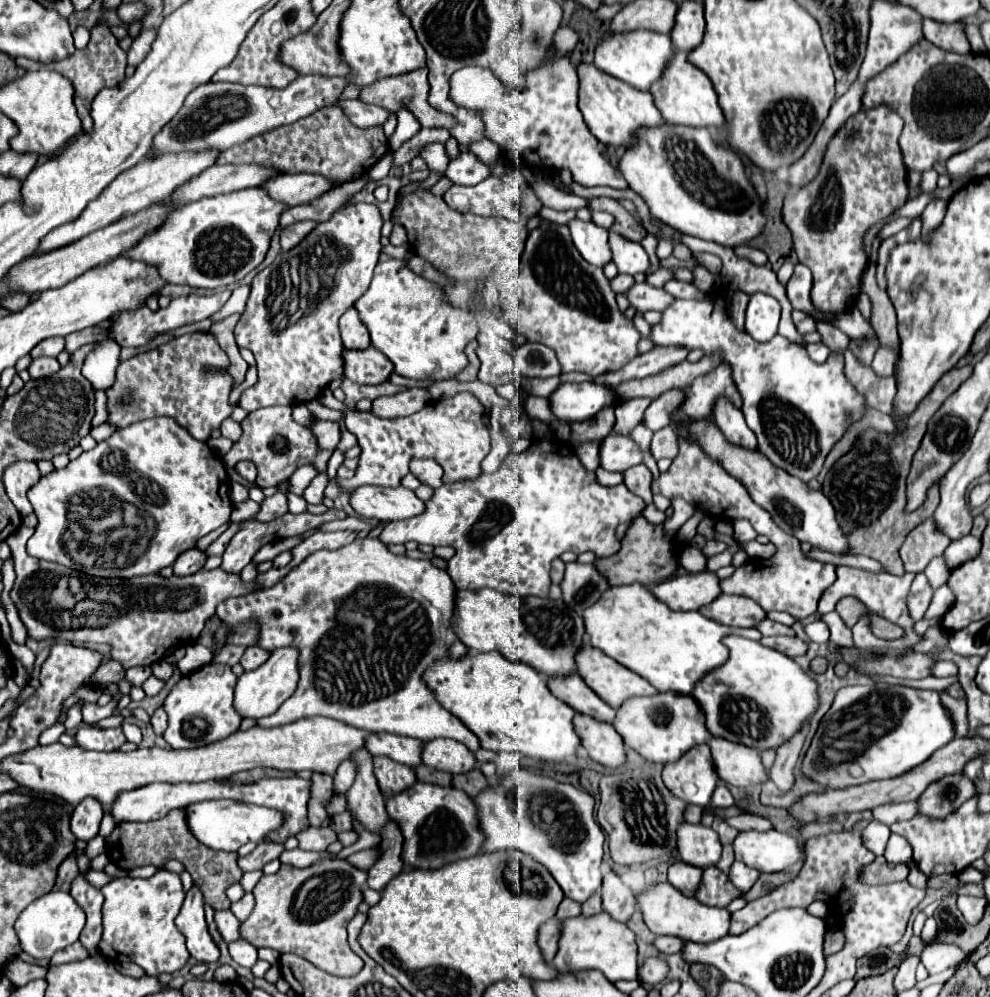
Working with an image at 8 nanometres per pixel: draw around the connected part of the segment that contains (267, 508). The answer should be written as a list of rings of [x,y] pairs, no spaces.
[[[275,493],[271,497],[265,497],[265,501],[261,503],[261,511],[255,515],[257,521],[273,521],[281,515],[285,515],[287,509],[287,495],[285,493]]]

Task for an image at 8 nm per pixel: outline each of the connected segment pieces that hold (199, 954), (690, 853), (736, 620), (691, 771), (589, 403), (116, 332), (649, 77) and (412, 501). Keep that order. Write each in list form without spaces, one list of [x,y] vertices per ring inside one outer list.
[[[197,887],[187,891],[185,903],[181,907],[181,913],[175,919],[175,925],[185,935],[187,949],[195,961],[215,963],[219,959],[219,949],[207,931],[205,913],[203,913],[203,897],[197,891]]]
[[[683,823],[681,831],[677,831],[677,837],[677,849],[685,863],[707,869],[717,865],[721,859],[721,843],[713,829]]]
[[[721,593],[713,603],[703,605],[699,611],[717,619],[717,623],[731,627],[755,627],[755,623],[765,617],[765,611],[753,599],[727,593]]]
[[[707,745],[693,747],[689,755],[683,755],[677,763],[669,763],[663,769],[665,787],[689,805],[707,807],[717,781],[719,777]]]
[[[561,383],[549,397],[551,411],[567,421],[585,421],[601,409],[615,407],[617,395],[609,385],[599,383]]]
[[[221,291],[221,293],[215,293],[215,295],[185,295],[185,297],[177,297],[177,299],[171,299],[169,307],[159,307],[157,311],[151,311],[147,305],[141,305],[137,309],[131,309],[131,311],[121,311],[121,313],[115,313],[109,321],[111,321],[111,331],[113,331],[113,339],[121,345],[121,347],[141,347],[141,345],[147,345],[153,337],[161,335],[161,333],[167,333],[167,331],[173,331],[181,325],[187,325],[187,323],[195,323],[195,321],[201,321],[201,319],[207,319],[211,317],[215,311],[219,311],[225,301],[229,299],[231,291]]]
[[[639,29],[625,35],[613,35],[613,37],[601,39],[595,49],[595,67],[603,73],[609,73],[615,79],[621,79],[623,83],[635,89],[649,91],[649,87],[663,77],[673,57],[675,57],[675,47],[669,35]]]
[[[363,485],[351,493],[349,503],[357,515],[379,521],[407,519],[423,511],[423,501],[405,487],[389,489],[377,485]]]

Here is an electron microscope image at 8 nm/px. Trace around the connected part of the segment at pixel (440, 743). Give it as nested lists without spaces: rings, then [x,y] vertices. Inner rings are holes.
[[[433,739],[423,745],[423,763],[431,769],[445,771],[451,775],[469,773],[475,769],[477,759],[475,755],[463,745],[453,739]]]

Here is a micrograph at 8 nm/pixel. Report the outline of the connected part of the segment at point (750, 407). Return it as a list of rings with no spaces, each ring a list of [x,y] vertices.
[[[707,293],[705,299],[675,299],[663,313],[661,321],[651,327],[649,339],[657,347],[685,347],[689,351],[701,349],[705,355],[713,355],[719,351],[723,363],[731,365],[733,381],[743,397],[743,415],[747,425],[753,429],[759,441],[759,451],[777,467],[785,469],[789,475],[799,477],[801,481],[811,481],[819,475],[823,461],[831,447],[841,439],[845,429],[861,419],[863,415],[863,403],[865,399],[855,391],[855,387],[845,379],[843,375],[843,357],[841,355],[829,355],[829,359],[823,365],[817,365],[809,359],[807,351],[799,343],[791,343],[789,339],[775,335],[767,343],[757,343],[751,339],[747,331],[739,331],[727,313],[725,295],[721,295],[721,311],[715,311],[715,297],[717,293]]]

